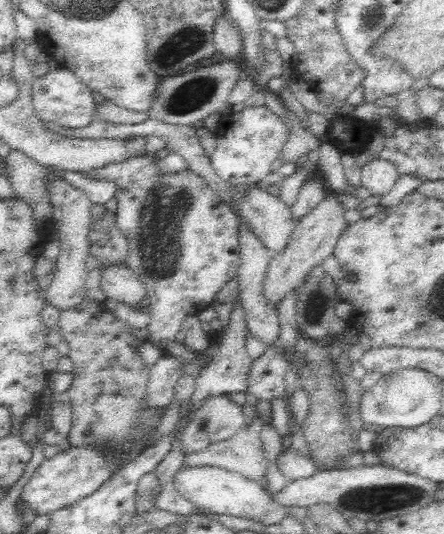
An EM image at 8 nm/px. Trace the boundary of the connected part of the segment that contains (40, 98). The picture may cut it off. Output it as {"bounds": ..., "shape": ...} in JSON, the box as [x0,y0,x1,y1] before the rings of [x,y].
{"bounds":[31,66,96,130],"shape":[[[59,66],[40,79],[34,79],[31,95],[33,107],[43,121],[52,122],[70,130],[87,127],[93,122],[96,102],[91,96],[91,91],[68,68]]]}

